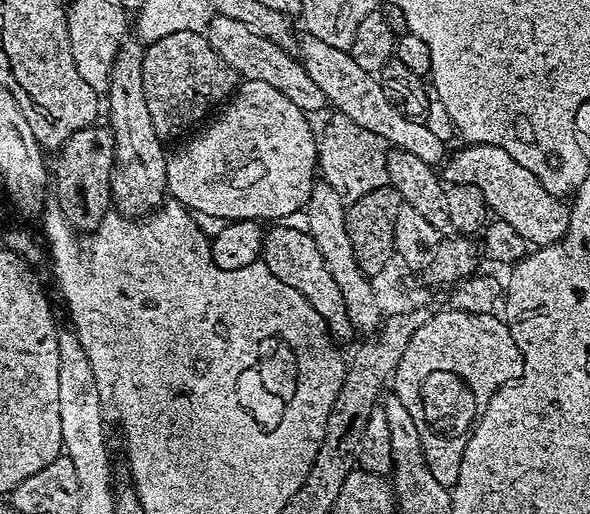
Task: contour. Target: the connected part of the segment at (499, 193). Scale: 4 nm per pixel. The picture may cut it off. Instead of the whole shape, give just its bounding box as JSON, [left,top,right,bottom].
[441,143,571,247]

